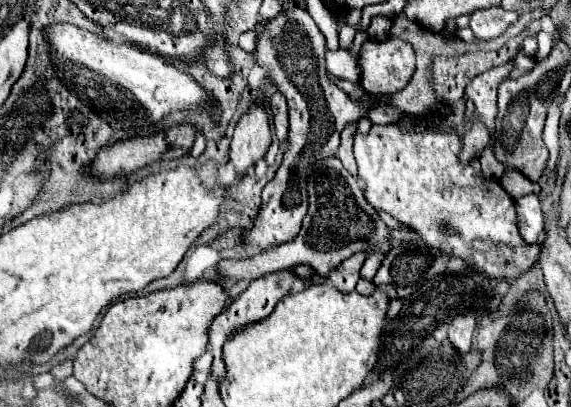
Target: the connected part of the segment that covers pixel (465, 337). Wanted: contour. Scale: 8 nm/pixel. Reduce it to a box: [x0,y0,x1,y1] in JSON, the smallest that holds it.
[448,312,476,352]

